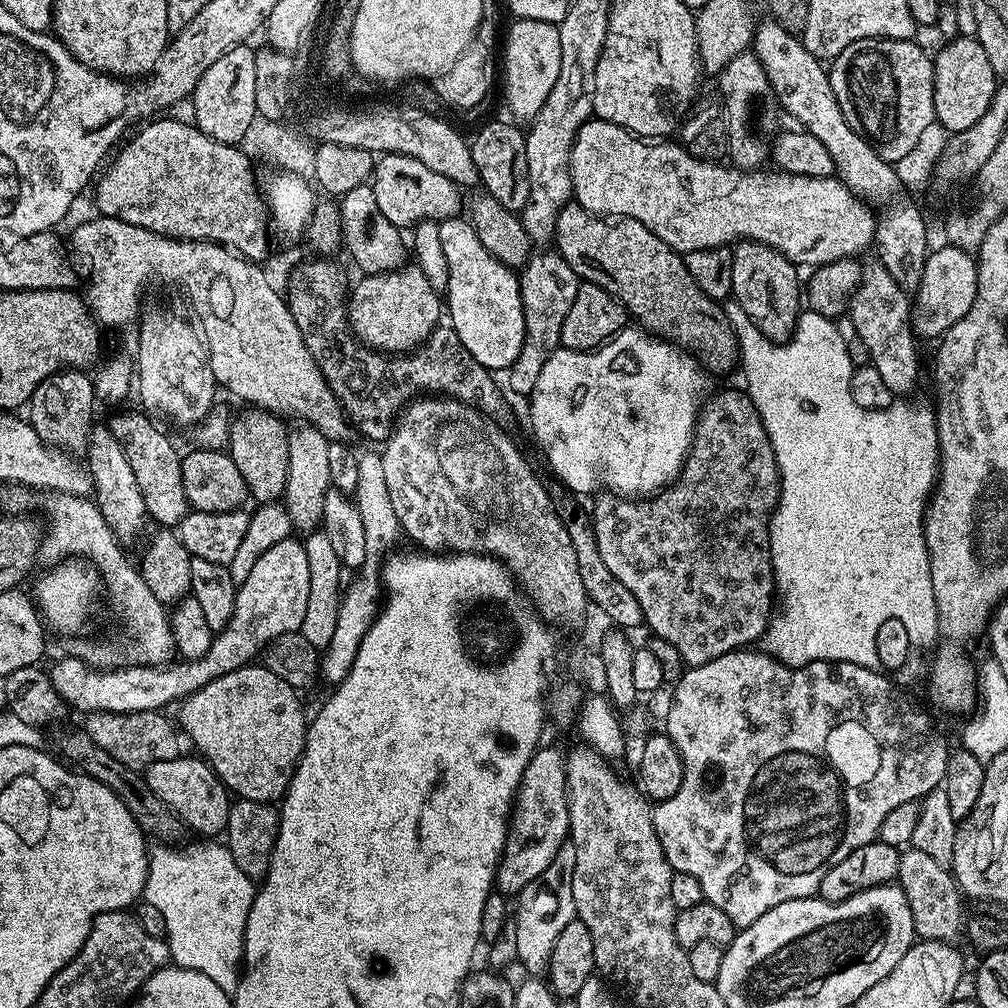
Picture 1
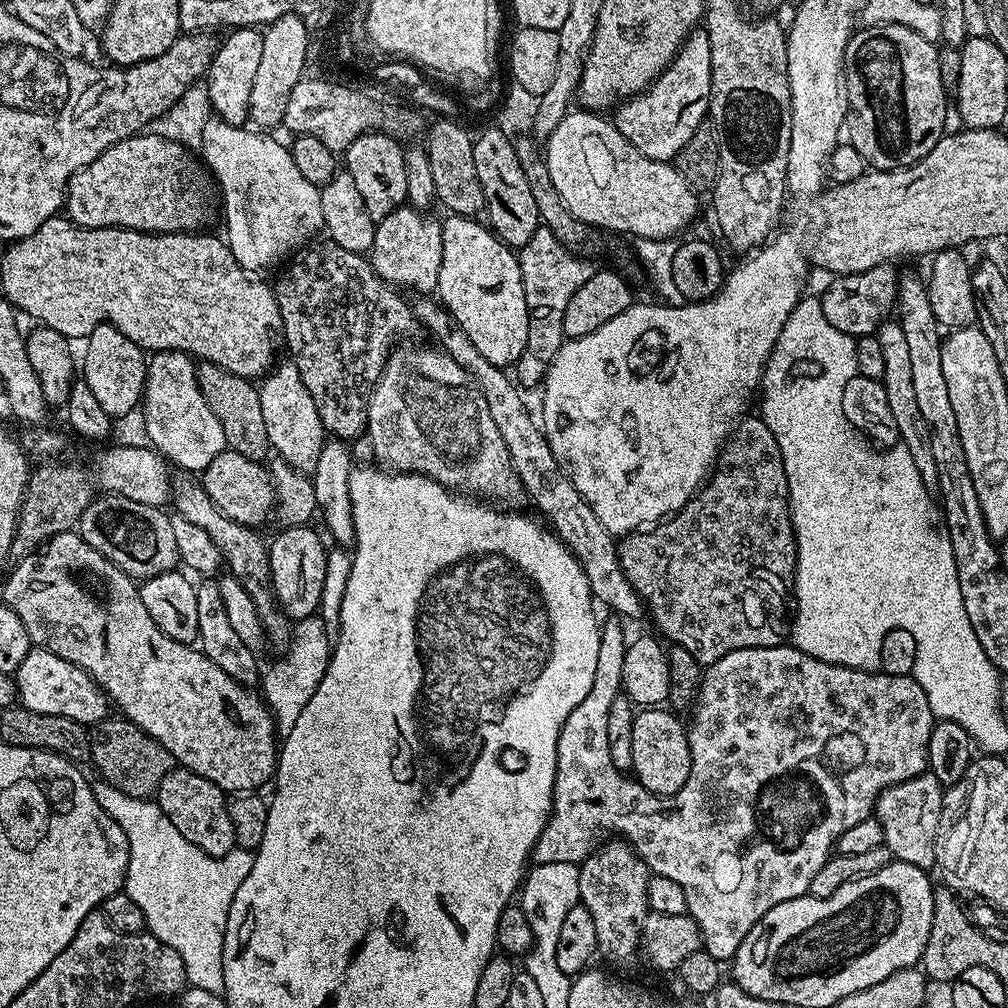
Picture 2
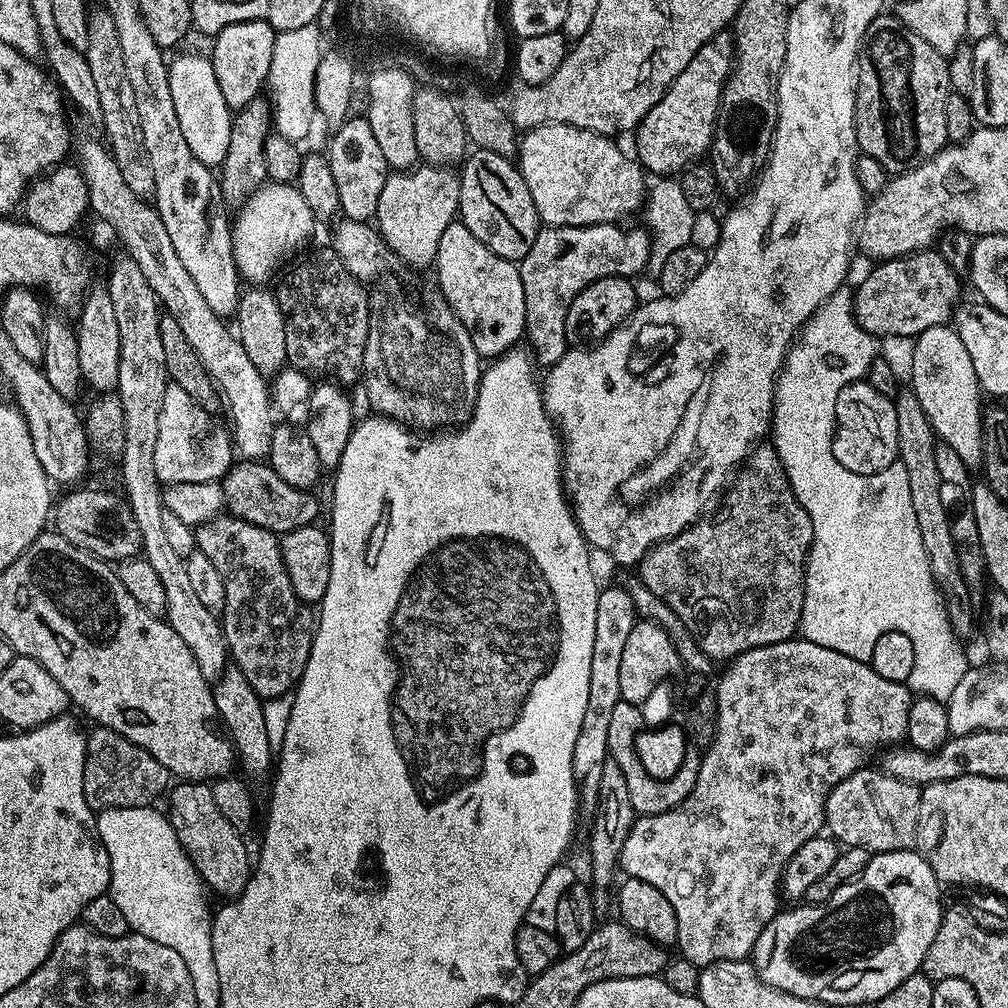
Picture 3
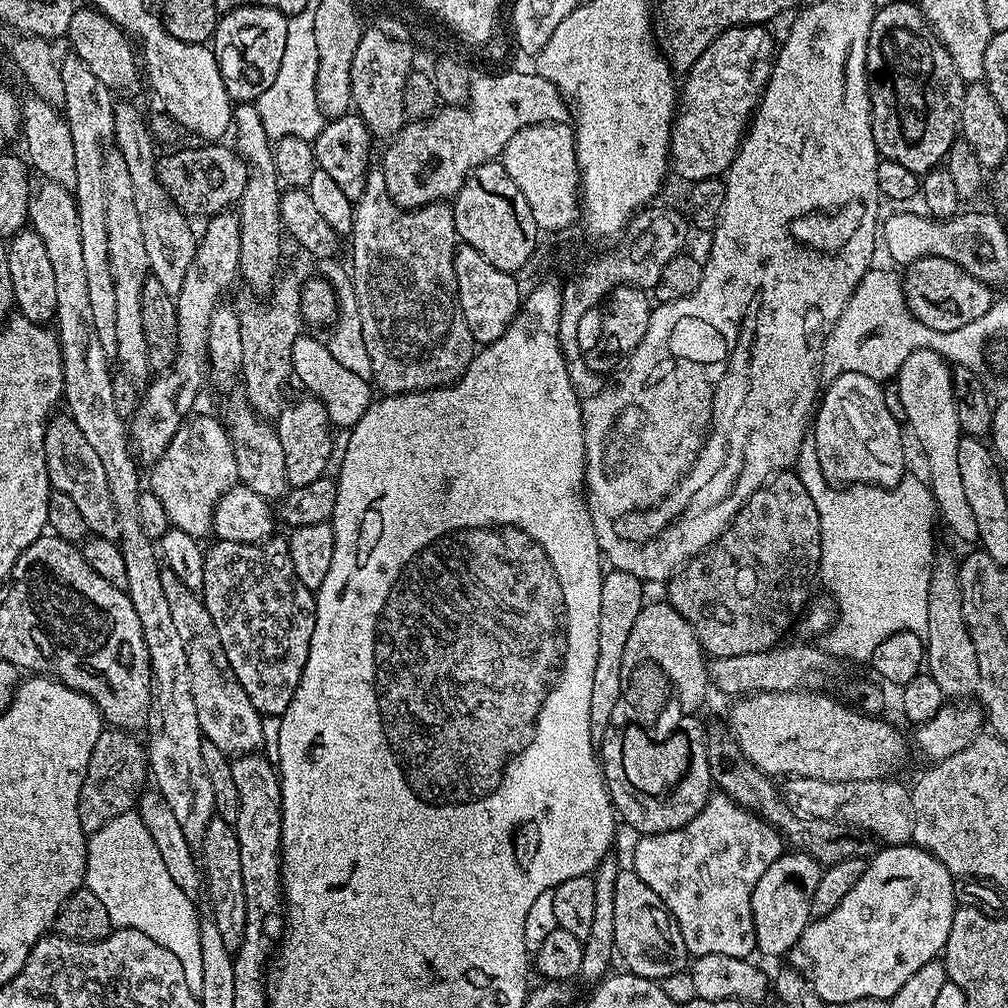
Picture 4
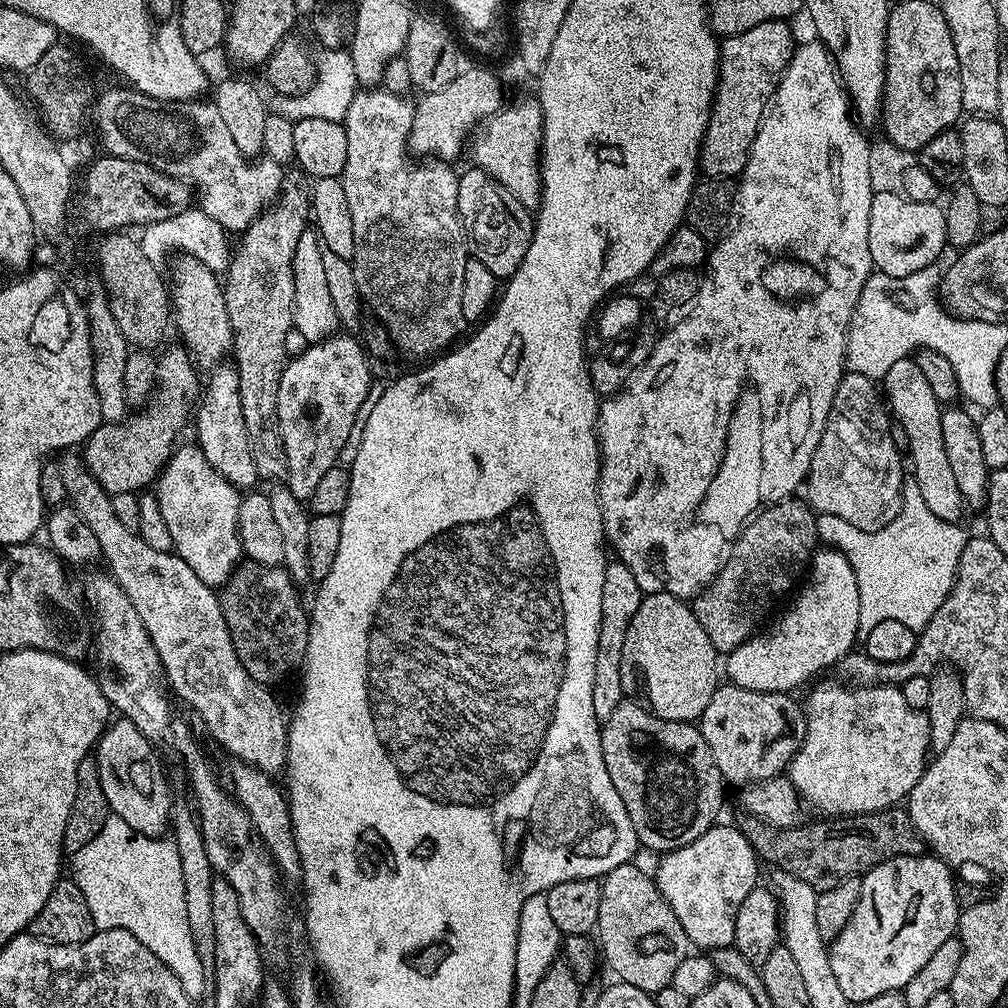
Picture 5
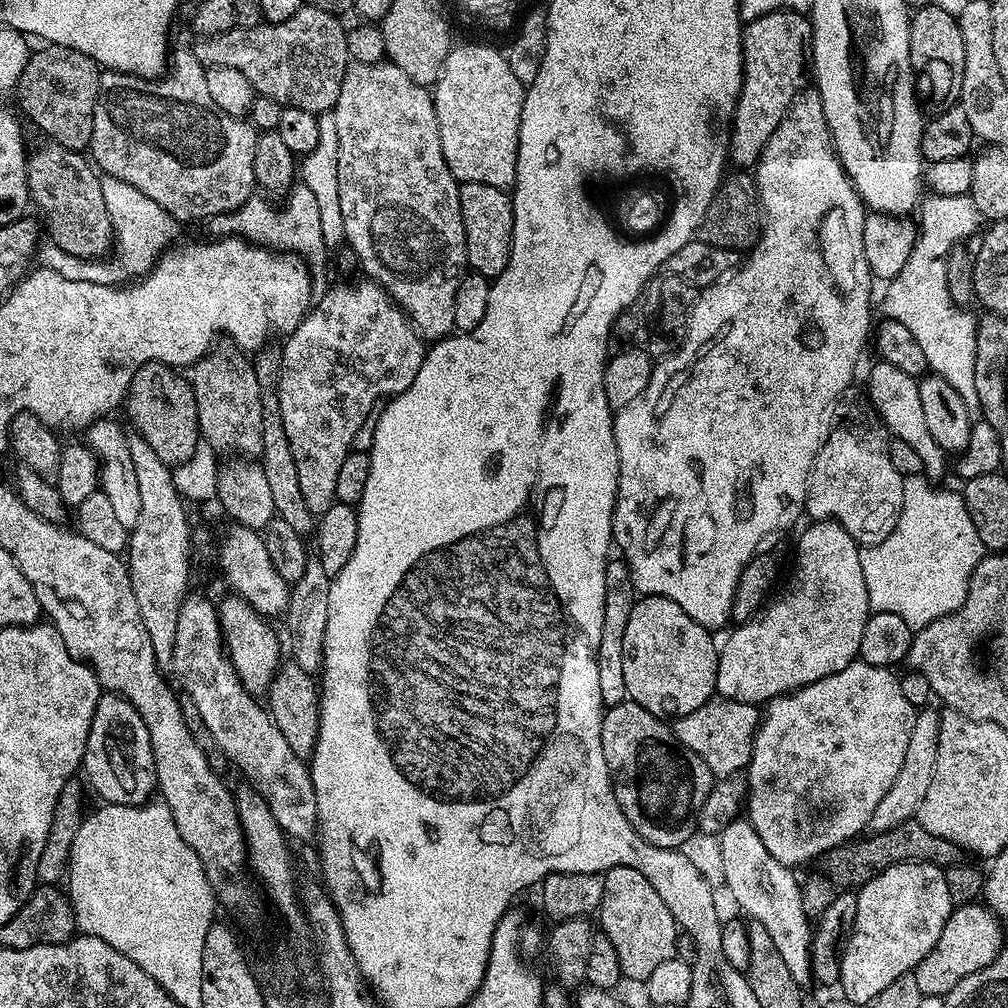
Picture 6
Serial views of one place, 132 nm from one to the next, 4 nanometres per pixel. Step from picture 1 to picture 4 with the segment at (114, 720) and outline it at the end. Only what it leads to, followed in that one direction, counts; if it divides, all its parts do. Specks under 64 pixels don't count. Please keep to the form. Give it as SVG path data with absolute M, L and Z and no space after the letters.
M105 730L94 742L94 754L86 766L86 778L82 778L82 790L78 794L78 822L86 834L97 832L105 820L137 807L141 792L150 780L148 753L145 745L135 740L135 735L124 730Z

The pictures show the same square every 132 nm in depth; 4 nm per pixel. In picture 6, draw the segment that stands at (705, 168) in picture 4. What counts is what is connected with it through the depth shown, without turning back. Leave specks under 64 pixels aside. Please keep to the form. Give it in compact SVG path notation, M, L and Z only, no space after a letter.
M777 10L747 21L742 28L742 58L744 77L742 90L738 94L736 109L732 115L732 127L728 133L728 158L737 169L748 170L760 159L770 134L778 128L778 122L788 113L792 101L799 97L804 84L804 72L810 68L810 49L812 47L812 22L805 13L791 10Z

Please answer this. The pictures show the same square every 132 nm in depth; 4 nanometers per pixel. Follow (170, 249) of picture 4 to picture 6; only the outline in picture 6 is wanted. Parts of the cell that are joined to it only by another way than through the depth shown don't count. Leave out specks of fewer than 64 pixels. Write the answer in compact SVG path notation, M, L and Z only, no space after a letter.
M235 346L220 347L213 347L207 356L190 368L190 383L196 399L202 440L217 454L232 452L228 454L240 458L259 457L264 407L260 401L260 387L253 361Z

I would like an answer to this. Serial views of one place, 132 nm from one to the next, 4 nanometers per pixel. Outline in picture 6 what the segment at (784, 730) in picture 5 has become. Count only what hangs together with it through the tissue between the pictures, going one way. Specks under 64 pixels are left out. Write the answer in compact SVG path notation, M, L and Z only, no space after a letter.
M714 695L693 713L677 717L672 729L687 749L693 750L706 762L715 779L724 779L737 775L747 767L759 717L759 709L753 704L734 702L725 696Z

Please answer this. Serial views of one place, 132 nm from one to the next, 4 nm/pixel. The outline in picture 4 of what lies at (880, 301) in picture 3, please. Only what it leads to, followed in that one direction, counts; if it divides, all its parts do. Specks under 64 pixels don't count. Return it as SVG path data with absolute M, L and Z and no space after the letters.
M937 256L918 258L907 265L902 272L902 283L910 314L914 314L914 318L918 318L922 326L930 326L930 330L939 332L958 330L982 318L992 309L994 303L993 289L989 285L966 274L962 266Z

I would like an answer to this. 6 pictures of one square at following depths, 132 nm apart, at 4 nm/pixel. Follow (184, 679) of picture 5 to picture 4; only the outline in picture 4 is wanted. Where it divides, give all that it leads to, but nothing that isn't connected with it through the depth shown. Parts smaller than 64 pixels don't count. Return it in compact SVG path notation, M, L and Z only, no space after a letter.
M67 414L53 415L44 428L44 457L48 467L48 483L55 491L70 497L78 506L78 514L86 522L89 533L107 540L116 540L120 535L120 523L116 520L114 498L110 498L110 482L106 482L106 469L91 448L82 430Z

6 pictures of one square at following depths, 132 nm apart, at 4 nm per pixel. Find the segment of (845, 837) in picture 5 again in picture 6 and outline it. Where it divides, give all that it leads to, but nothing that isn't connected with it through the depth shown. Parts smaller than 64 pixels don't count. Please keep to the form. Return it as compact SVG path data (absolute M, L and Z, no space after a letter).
M919 822L899 824L897 828L892 828L889 832L878 832L867 838L869 840L860 838L851 846L834 848L827 853L826 861L828 860L829 868L827 871L837 885L862 885L882 870L895 864L915 862L917 864L933 864L946 869L952 864L961 863L962 860L962 849L958 845L954 842L946 842L946 838L938 838L938 834L930 834L930 830L923 828Z

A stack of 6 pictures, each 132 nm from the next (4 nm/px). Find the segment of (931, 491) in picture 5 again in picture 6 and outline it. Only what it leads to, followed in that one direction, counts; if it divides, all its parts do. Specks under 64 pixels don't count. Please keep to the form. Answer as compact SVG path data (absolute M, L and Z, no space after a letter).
M876 362L868 372L866 396L889 433L906 442L922 458L923 475L933 482L940 482L944 476L946 454L938 446L938 442L930 438L930 429L926 427L926 418L922 415L922 398L917 377L903 373L896 366Z

